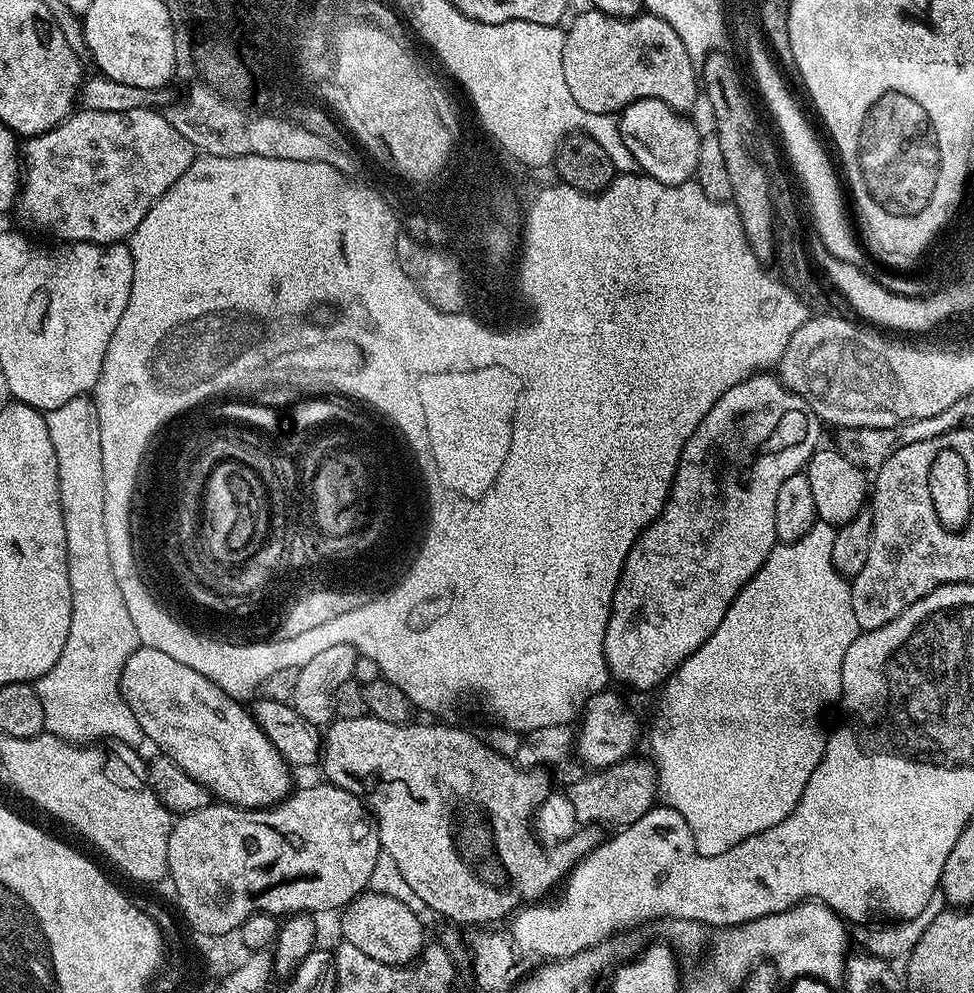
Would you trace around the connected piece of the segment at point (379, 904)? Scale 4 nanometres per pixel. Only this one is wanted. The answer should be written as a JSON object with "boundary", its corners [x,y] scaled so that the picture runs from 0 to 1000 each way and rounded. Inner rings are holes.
{"boundary":[[[375,896],[352,915],[349,926],[351,946],[359,949],[359,953],[368,953],[368,957],[376,960],[376,965],[384,965],[384,969],[396,969],[418,973],[431,965],[437,954],[435,947],[435,931],[425,916],[421,916],[414,908],[395,900]]]}

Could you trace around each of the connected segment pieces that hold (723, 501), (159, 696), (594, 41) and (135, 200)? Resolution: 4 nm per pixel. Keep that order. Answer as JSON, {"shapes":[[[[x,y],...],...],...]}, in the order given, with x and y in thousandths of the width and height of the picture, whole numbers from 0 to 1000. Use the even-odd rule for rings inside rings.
{"shapes":[[[[777,377],[758,385],[758,389],[749,389],[749,393],[745,393],[745,397],[741,397],[741,401],[737,401],[737,405],[733,405],[729,417],[725,417],[725,421],[721,421],[721,425],[717,425],[717,433],[713,433],[713,437],[708,437],[698,458],[694,480],[690,486],[686,505],[682,508],[682,513],[679,514],[677,522],[657,537],[643,562],[641,572],[637,576],[637,585],[630,594],[626,626],[622,630],[622,642],[620,644],[624,680],[631,688],[633,685],[634,688],[642,689],[645,693],[677,694],[694,672],[700,667],[704,667],[704,663],[708,663],[708,659],[713,659],[713,655],[717,655],[717,651],[721,651],[721,647],[725,647],[725,642],[729,642],[729,638],[733,638],[733,634],[737,634],[737,626],[741,626],[741,622],[747,611],[754,606],[754,602],[766,590],[766,586],[770,582],[774,582],[774,578],[778,578],[778,574],[799,547],[795,530],[795,509],[799,493],[802,491],[803,485],[807,485],[807,481],[811,481],[811,477],[819,477],[829,472],[830,462],[837,457],[843,446],[844,424],[822,399],[806,391],[804,385],[796,378],[789,378],[793,377]]],[[[145,651],[138,655],[138,659],[133,659],[133,663],[129,663],[129,671],[125,671],[123,698],[129,711],[133,711],[133,715],[138,715],[138,723],[142,723],[142,731],[146,731],[149,742],[153,746],[157,745],[164,752],[163,756],[175,762],[184,773],[191,775],[191,779],[195,779],[195,783],[199,783],[207,793],[213,794],[223,807],[241,810],[244,814],[278,814],[291,808],[301,797],[301,774],[293,765],[292,760],[279,750],[277,743],[273,743],[273,739],[267,733],[267,728],[259,722],[258,716],[247,706],[236,703],[236,699],[232,699],[227,693],[220,691],[220,687],[216,687],[216,683],[203,679],[203,675],[195,675],[195,671],[187,671],[187,667],[179,667],[179,663],[166,659],[166,655]]],[[[611,10],[603,11],[587,25],[582,25],[577,46],[577,75],[581,75],[581,87],[589,103],[606,115],[632,115],[640,106],[671,99],[684,103],[699,115],[705,114],[705,109],[715,101],[715,93],[717,97],[717,70],[710,56],[704,54],[704,46],[700,46],[700,38],[692,34],[692,26],[680,18],[664,14],[642,18]]],[[[159,109],[128,111],[124,114],[92,110],[78,111],[63,125],[55,127],[50,133],[44,133],[42,137],[32,138],[26,145],[29,146],[26,149],[24,146],[23,149],[23,188],[18,194],[21,218],[27,225],[34,226],[37,230],[46,230],[51,237],[59,238],[59,243],[71,246],[118,246],[130,243],[142,228],[142,224],[150,220],[154,207],[166,195],[170,195],[170,191],[175,191],[175,187],[179,187],[179,183],[183,183],[183,179],[187,179],[191,171],[195,171],[198,161],[203,156],[202,150],[198,149],[195,143],[191,143],[191,139],[187,139],[187,135],[179,131],[179,127],[175,127],[171,116]]]]}

